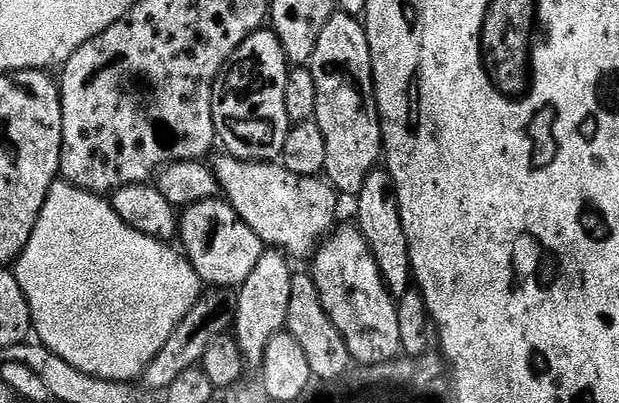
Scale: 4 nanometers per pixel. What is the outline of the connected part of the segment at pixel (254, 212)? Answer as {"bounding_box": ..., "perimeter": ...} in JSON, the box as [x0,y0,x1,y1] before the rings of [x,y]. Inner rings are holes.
{"bounding_box":[214,154,337,257],"perimeter":[[[221,154],[221,159],[214,163],[214,174],[223,198],[232,204],[233,209],[258,233],[258,237],[269,248],[283,251],[289,257],[295,255],[311,256],[321,242],[331,236],[337,226],[335,190],[323,178],[298,177],[290,173],[279,162],[249,163],[242,159],[235,159],[233,155]]]}

